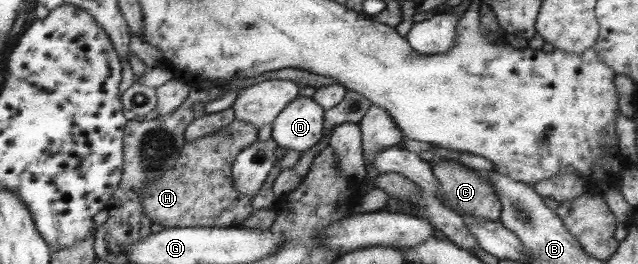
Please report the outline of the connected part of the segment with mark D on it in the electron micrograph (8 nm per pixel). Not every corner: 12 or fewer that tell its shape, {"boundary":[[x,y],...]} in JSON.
{"boundary":[[298,95],[271,123],[284,150],[305,152],[322,137],[324,113]]}

